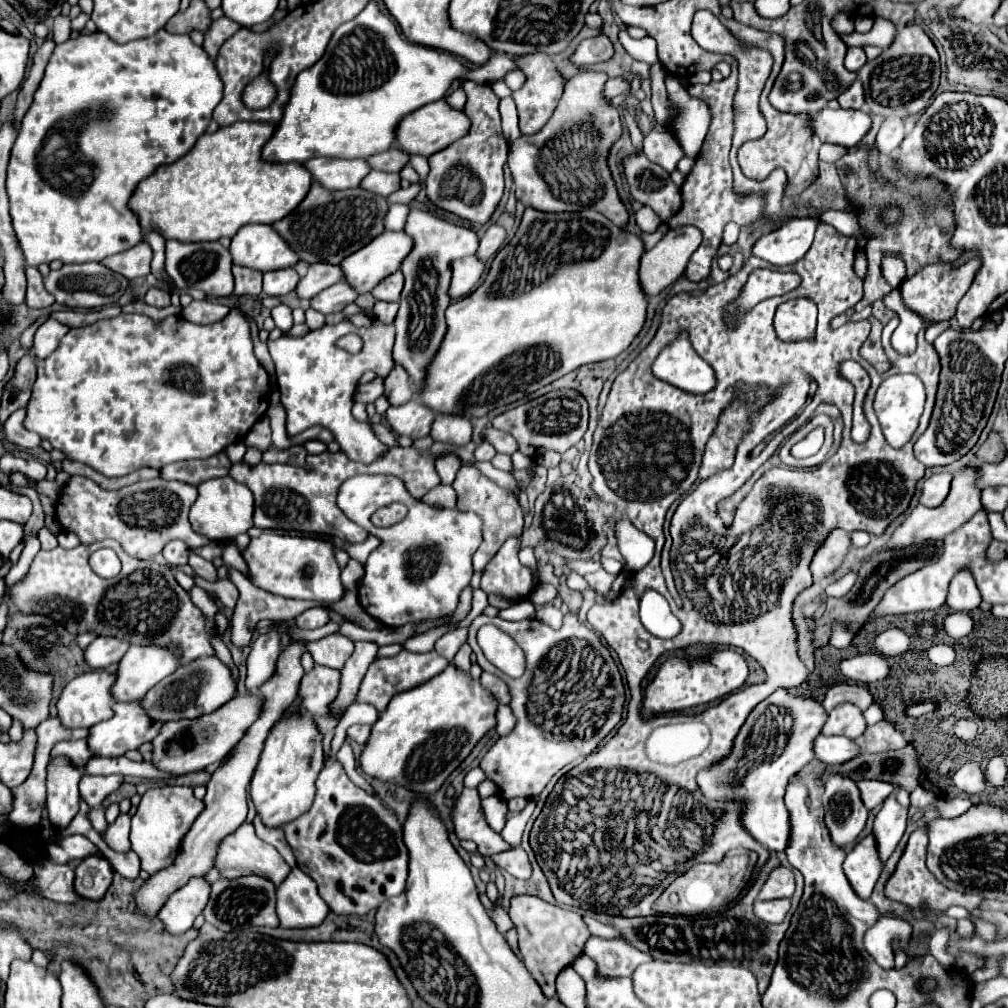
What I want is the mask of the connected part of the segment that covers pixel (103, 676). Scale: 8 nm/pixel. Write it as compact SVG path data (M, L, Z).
M91 670L69 682L57 700L59 718L67 728L91 728L113 716L113 672Z

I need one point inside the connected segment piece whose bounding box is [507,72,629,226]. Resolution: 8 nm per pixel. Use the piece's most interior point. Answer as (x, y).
(567, 160)

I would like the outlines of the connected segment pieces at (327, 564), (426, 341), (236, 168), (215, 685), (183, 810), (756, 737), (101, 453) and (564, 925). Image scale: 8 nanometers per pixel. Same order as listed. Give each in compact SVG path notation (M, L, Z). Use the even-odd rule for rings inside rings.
M264 530L259 538L253 538L243 558L249 564L253 584L283 598L301 598L317 602L337 602L345 588L341 584L341 570L335 560L335 546L323 538L311 536L279 536Z
M421 210L409 212L405 232L413 238L415 246L401 264L401 272L405 274L405 288L401 292L401 308L395 318L393 360L409 372L413 384L419 388L421 382L425 380L425 366L429 366L433 354L437 354L437 346L441 346L441 338L445 338L447 304L445 302L441 304L441 298L445 300L449 296L447 290L451 282L451 262L455 258L475 254L479 240L473 230L449 224ZM441 288L447 290L441 292Z
M235 122L233 126L219 128L215 134L203 134L189 154L173 164L159 166L153 176L139 182L129 206L141 218L143 234L155 230L165 240L177 238L181 242L207 242L223 236L233 238L245 224L273 224L291 214L291 210L295 210L301 204L301 198L309 192L313 178L303 164L273 164L261 158L261 150L273 136L275 128L275 122Z
M209 656L181 664L171 676L167 676L157 686L153 686L145 694L143 702L147 714L153 720L171 722L177 718L197 718L203 714L211 714L213 710L227 704L235 694L237 694L237 684L231 674L231 668L225 662L221 662L217 656Z
M161 786L141 796L141 804L131 818L131 848L139 854L141 868L147 874L155 874L173 862L181 838L189 832L203 808L203 802L193 796L193 788L187 786Z
M787 688L775 690L749 714L735 738L733 752L717 766L699 772L697 782L701 792L711 800L745 800L743 826L765 848L783 852L789 846L789 812L783 804L783 794L789 778L813 758L813 738L821 734L825 722L827 712L819 702L793 696Z
M231 308L229 314L213 324L193 324L185 320L183 316L167 316L161 322L153 322L149 316L143 314L119 314L115 318L107 318L101 322L95 322L93 326L83 326L83 328L71 328L63 340L59 342L57 350L49 354L47 358L39 360L39 374L33 384L33 394L27 404L27 416L25 416L25 428L37 432L41 438L49 440L49 444L55 450L61 450L67 454L67 458L83 462L97 472L117 478L131 474L139 468L161 468L171 462L179 460L191 460L191 458L209 458L213 454L219 454L225 450L229 444L239 442L245 438L245 434L253 428L255 422L259 422L265 416L265 410L269 406L269 376L265 368L259 364L259 360L253 354L253 342L251 342L251 328L247 316L239 308Z
M537 896L511 898L509 918L513 920L513 924L517 928L519 950L523 954L523 962L525 962L527 970L537 980L543 994L547 998L553 998L557 974L583 952L583 946L585 946L587 938L591 936L591 932L587 930L583 918L577 912L561 908L561 906L553 906Z

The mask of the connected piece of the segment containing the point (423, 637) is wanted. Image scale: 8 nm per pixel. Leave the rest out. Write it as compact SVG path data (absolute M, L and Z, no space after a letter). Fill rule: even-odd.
M443 626L443 628L435 628L431 632L425 632L425 634L419 634L419 636L411 636L409 640L403 642L403 646L409 652L429 652L429 650L433 650L435 640L439 636L443 636L445 632L449 632L449 630L453 630L453 628L451 626Z

